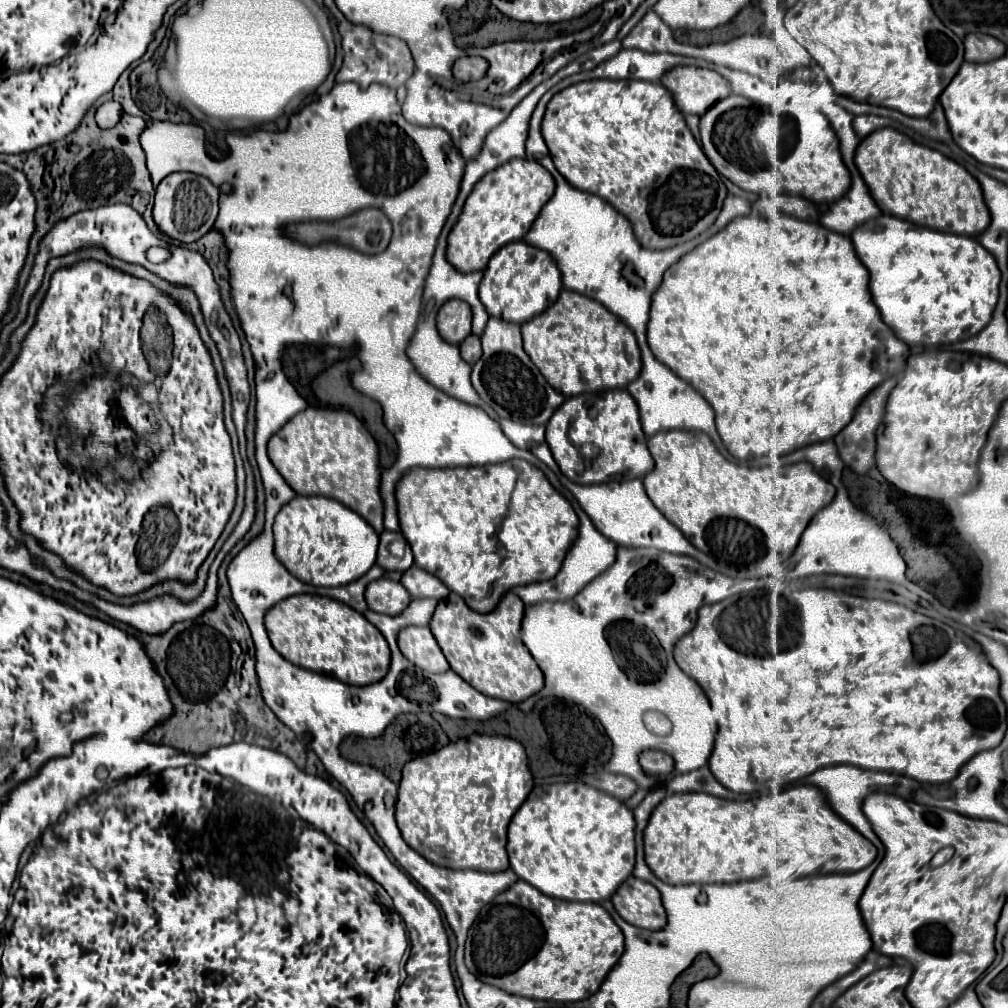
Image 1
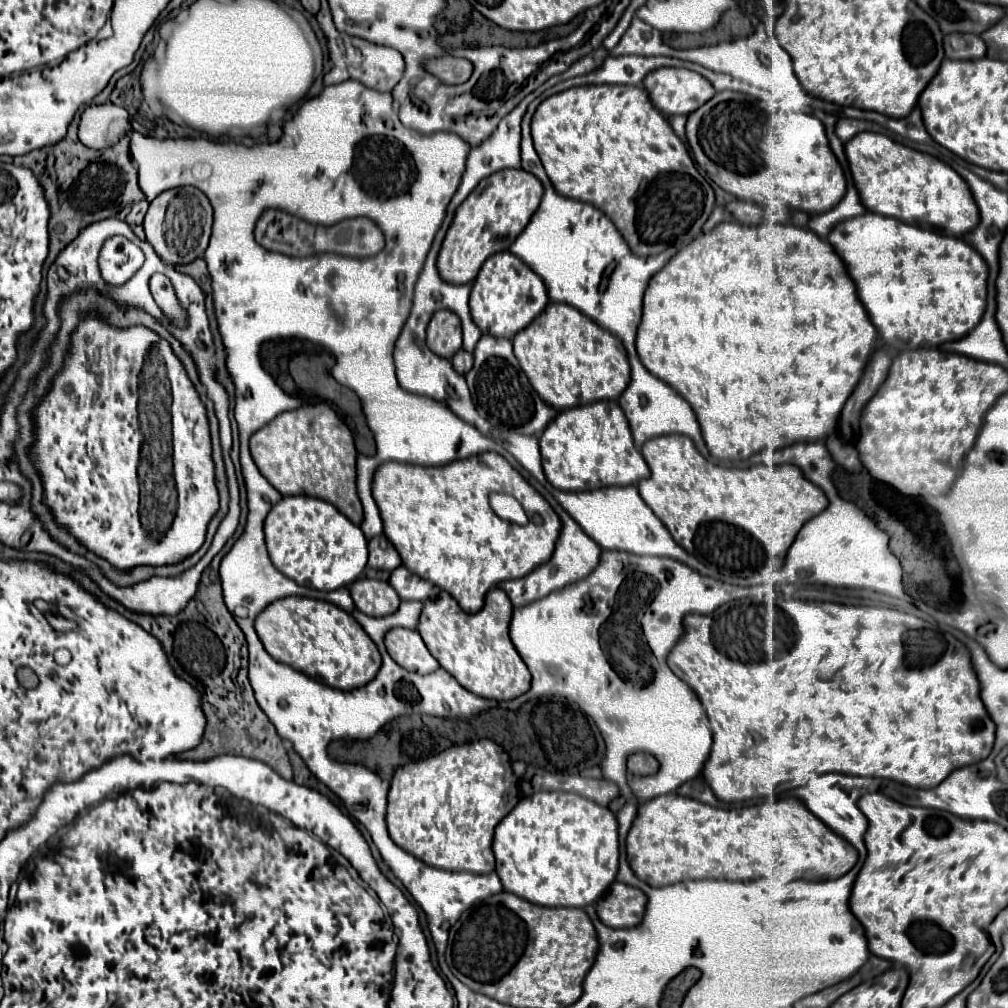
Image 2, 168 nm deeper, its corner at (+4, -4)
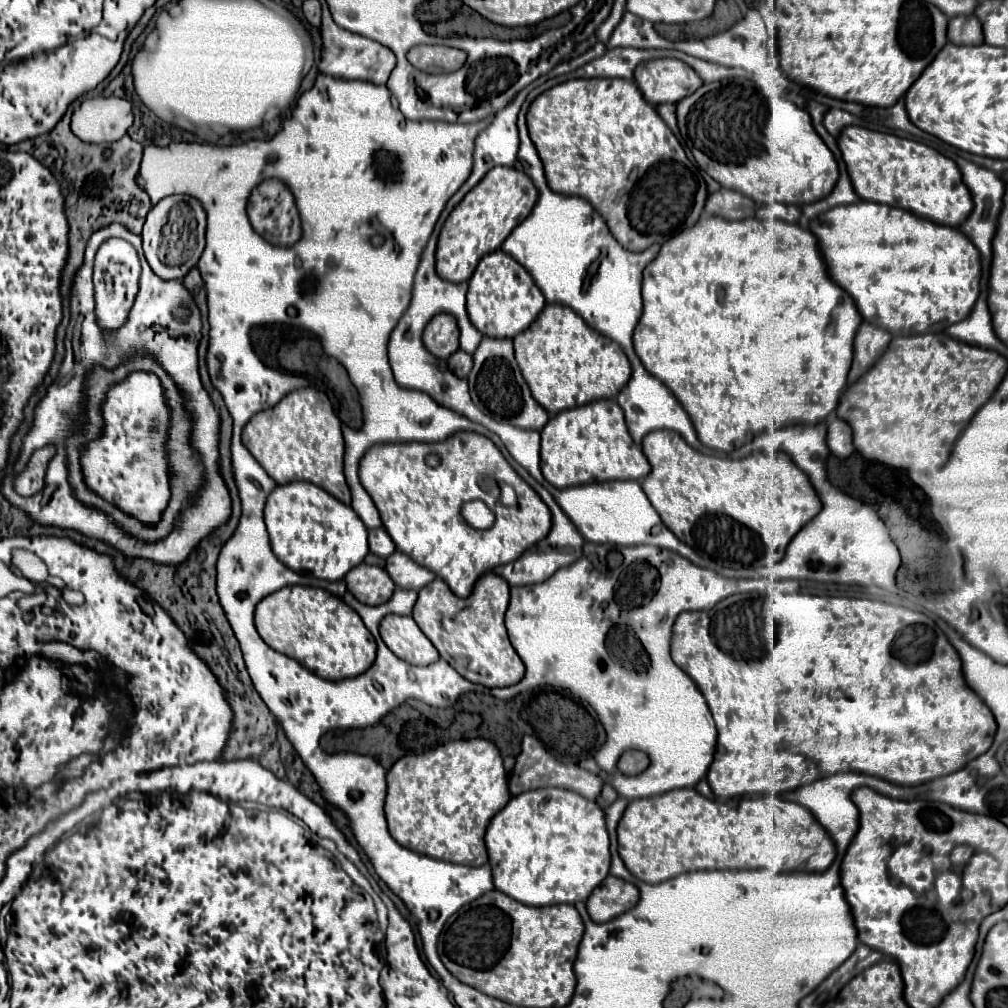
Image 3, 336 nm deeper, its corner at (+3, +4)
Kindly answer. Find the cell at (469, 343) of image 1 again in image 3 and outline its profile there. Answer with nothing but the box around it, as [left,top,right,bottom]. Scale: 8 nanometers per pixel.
[447,351,473,379]

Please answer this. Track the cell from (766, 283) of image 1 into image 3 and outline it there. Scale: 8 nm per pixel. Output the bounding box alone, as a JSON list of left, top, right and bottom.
[633,217,861,451]

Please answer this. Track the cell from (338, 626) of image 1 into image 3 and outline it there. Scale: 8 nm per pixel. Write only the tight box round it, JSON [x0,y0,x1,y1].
[255,585,377,681]

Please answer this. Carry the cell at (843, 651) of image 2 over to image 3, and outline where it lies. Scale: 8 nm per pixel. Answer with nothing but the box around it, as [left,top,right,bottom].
[671,593,995,797]

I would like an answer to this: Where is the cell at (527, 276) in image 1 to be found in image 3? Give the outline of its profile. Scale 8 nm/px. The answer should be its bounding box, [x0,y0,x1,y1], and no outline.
[467,249,545,339]

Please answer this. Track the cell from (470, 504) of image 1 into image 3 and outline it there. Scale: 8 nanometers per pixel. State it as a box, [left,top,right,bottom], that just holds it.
[359,431,551,597]

